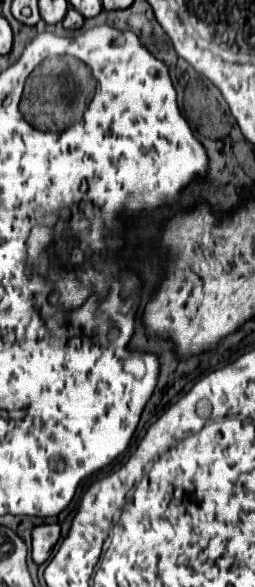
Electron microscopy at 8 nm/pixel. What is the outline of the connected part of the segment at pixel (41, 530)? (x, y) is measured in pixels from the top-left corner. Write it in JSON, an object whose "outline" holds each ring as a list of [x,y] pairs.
{"outline":[[[40,524],[32,530],[32,560],[42,564],[50,558],[54,544],[60,538],[60,524]]]}

